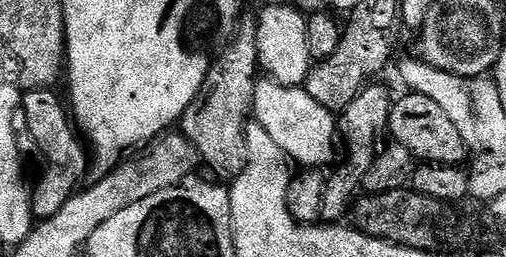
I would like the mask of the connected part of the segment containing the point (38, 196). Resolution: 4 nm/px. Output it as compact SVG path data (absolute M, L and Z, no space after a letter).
M52 88L30 89L23 97L25 125L29 128L38 151L45 156L45 174L42 175L37 190L34 188L31 193L33 216L37 219L56 215L63 207L63 203L67 203L67 199L71 199L74 193L78 192L80 185L77 184L80 183L81 176L87 173L86 146L71 120L71 113L66 102L64 105L53 92Z

